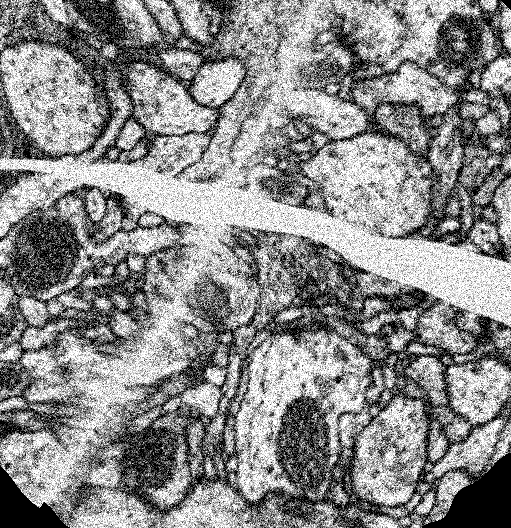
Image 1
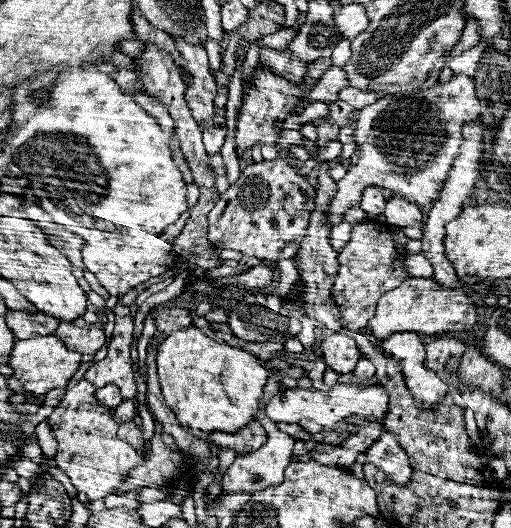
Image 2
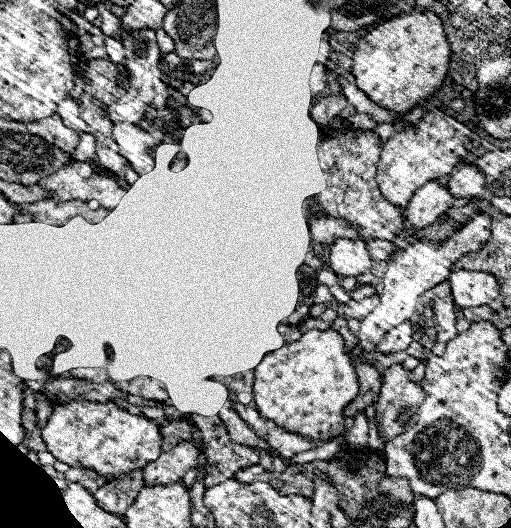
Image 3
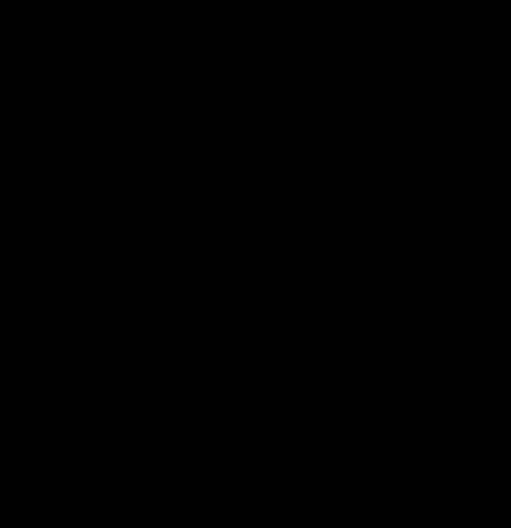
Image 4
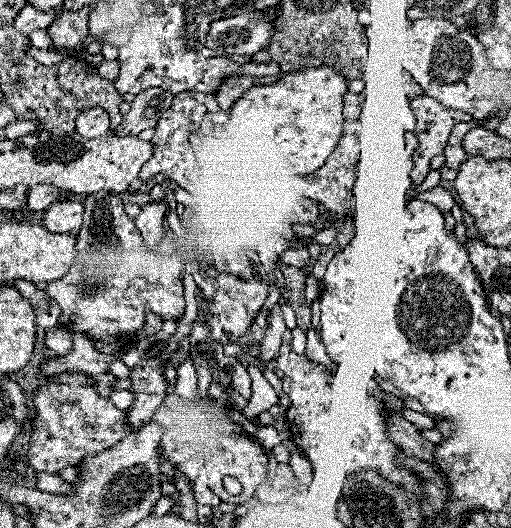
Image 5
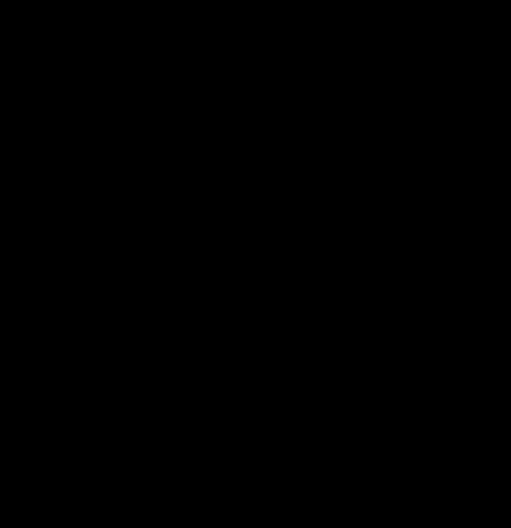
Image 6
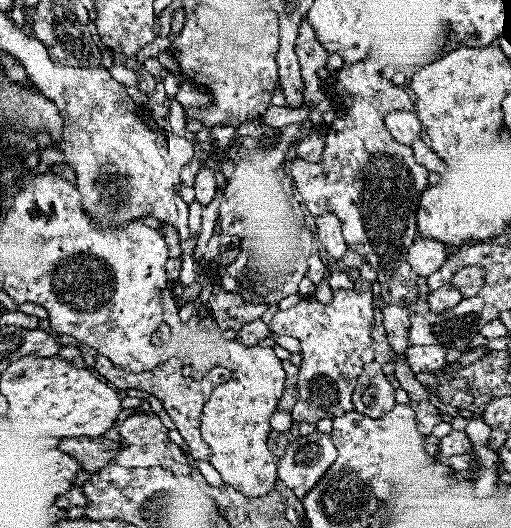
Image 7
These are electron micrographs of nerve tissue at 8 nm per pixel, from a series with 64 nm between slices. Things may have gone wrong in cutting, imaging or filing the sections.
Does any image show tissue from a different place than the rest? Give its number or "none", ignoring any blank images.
none

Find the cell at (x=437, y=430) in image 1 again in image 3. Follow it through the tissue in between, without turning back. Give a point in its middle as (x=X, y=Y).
(x=91, y=481)

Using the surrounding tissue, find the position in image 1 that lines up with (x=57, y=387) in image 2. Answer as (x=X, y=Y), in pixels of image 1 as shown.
(x=498, y=365)

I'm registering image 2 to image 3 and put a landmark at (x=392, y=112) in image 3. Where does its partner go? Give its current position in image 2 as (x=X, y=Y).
(x=446, y=262)

